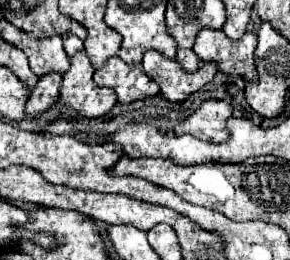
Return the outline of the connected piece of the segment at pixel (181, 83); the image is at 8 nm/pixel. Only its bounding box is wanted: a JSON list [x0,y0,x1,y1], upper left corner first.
[142,50,218,102]

